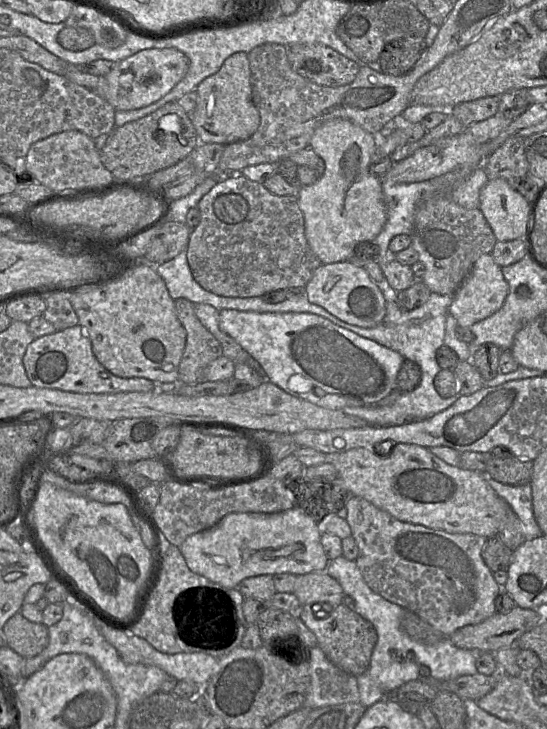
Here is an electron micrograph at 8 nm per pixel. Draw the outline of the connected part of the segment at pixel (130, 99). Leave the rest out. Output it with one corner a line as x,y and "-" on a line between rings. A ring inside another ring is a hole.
176,48
142,50
120,62
105,76
108,87
105,100
116,111
135,110
159,101
187,74
189,58

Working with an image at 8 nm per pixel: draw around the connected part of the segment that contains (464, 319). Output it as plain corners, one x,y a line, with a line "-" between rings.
483,254
474,263
470,273
453,295
449,314
455,318
457,325
469,328
497,312
504,304
508,291
509,285
503,276
501,267
495,263
491,254

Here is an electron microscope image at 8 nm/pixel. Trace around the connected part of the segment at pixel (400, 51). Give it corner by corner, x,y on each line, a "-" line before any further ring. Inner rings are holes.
423,38
397,39
384,47
377,63
382,72
393,76
401,76
414,68
425,49
426,40

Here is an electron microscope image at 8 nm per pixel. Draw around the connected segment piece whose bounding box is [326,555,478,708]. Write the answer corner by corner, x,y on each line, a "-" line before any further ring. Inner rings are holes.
343,555
329,561
326,572
341,585
346,596
354,600
354,611
368,620
376,630
377,642
374,647
368,669
361,675
356,676
358,683
359,702
368,708
374,703
385,698
387,694
394,693
404,683
419,679
420,676
430,676
439,681
448,681
464,675
478,673
475,666
475,655
466,649
456,647
444,637
433,644
424,644
409,637
401,628
401,620
407,609
394,604
379,594
375,593
365,582
355,561
346,559

